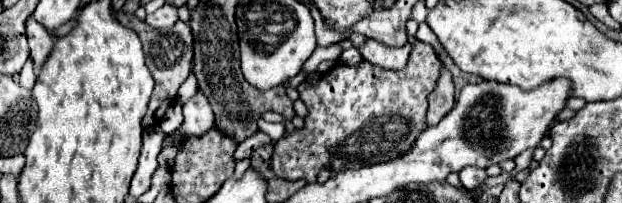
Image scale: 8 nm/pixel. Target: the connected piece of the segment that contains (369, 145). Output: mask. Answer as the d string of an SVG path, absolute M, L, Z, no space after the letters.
M413 43L409 61L403 69L383 69L379 65L371 65L369 61L361 61L355 67L345 63L335 63L331 71L323 73L315 83L303 81L299 85L299 97L307 105L305 125L303 129L295 129L291 135L285 133L275 143L275 153L271 159L273 173L287 179L297 181L305 179L307 183L315 183L321 169L357 169L363 165L375 165L393 161L411 151L419 133L427 127L425 113L427 113L427 97L435 89L437 79L441 75L441 61L437 59L433 47L429 43Z

